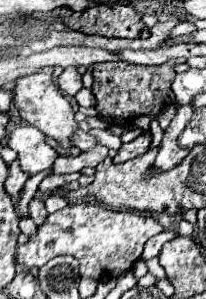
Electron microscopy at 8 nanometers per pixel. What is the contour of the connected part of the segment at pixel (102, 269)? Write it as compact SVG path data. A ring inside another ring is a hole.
M69 204L49 214L29 242L17 248L17 262L27 268L41 268L55 256L73 254L79 260L83 278L111 280L125 274L139 260L145 242L159 232L163 232L159 222L141 212L115 212L99 204Z

